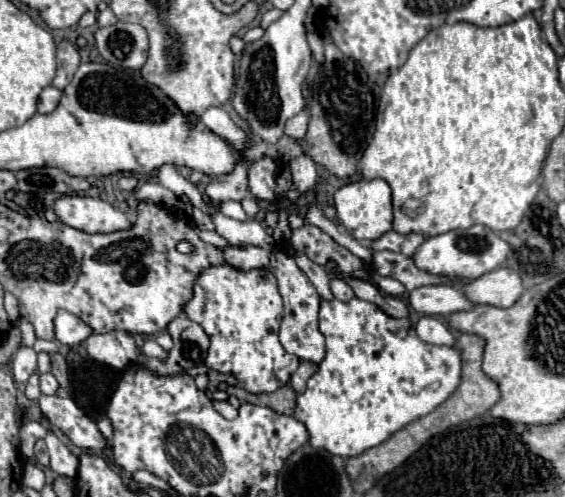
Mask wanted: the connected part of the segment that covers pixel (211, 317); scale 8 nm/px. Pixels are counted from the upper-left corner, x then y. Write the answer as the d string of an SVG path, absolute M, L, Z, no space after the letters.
M228 263L212 265L212 267L204 269L194 283L192 299L184 305L184 313L188 315L188 319L202 325L202 329L212 339L206 356L206 367L220 371L220 373L234 375L238 381L238 387L242 387L250 393L276 391L278 387L286 385L290 375L298 369L300 359L286 353L278 341L278 327L282 321L282 297L278 293L276 279L268 269L240 271Z

